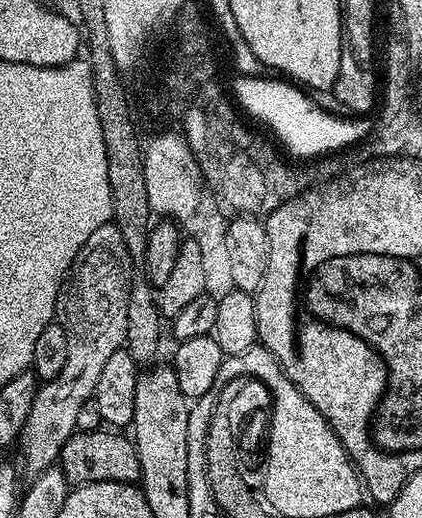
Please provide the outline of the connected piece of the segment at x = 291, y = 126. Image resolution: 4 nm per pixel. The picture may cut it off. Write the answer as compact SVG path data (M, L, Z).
M236 75L232 86L229 86L232 99L243 112L245 110L251 117L268 126L276 136L274 139L281 146L283 144L294 159L313 160L332 155L341 151L341 148L361 141L374 129L374 121L370 117L331 114L315 104L298 85L281 78L271 80L260 76Z

